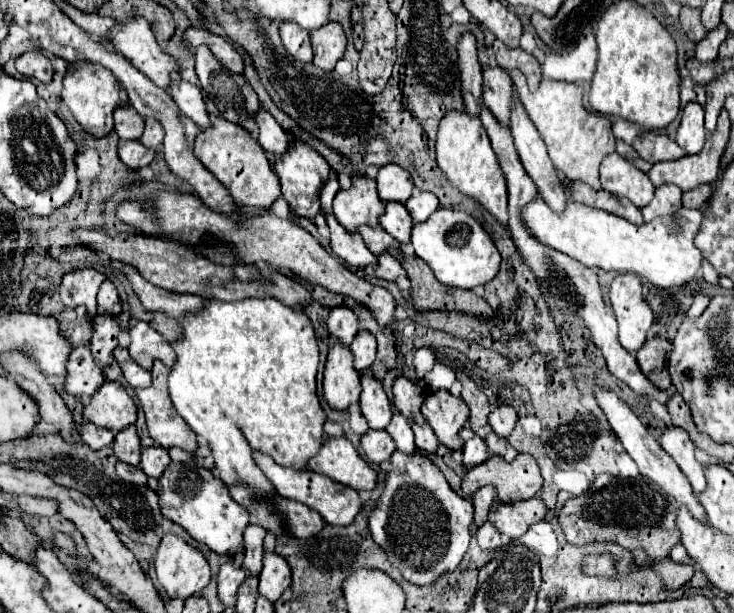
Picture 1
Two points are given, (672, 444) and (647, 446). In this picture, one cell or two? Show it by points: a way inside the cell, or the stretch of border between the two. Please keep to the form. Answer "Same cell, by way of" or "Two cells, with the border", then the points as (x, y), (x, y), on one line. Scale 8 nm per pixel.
Two cells, with the border (658, 439), (663, 450), (669, 454), (670, 459), (673, 459), (674, 463), (677, 463), (682, 475), (689, 479), (693, 490), (698, 495)

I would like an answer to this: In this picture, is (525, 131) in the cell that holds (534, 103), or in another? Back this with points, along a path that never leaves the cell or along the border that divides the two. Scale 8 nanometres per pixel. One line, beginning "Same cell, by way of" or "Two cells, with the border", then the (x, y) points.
Two cells, with the border (515, 94), (520, 98), (529, 118), (533, 121), (539, 134), (541, 134), (542, 139), (545, 141), (549, 158), (553, 161), (553, 166), (562, 177)

